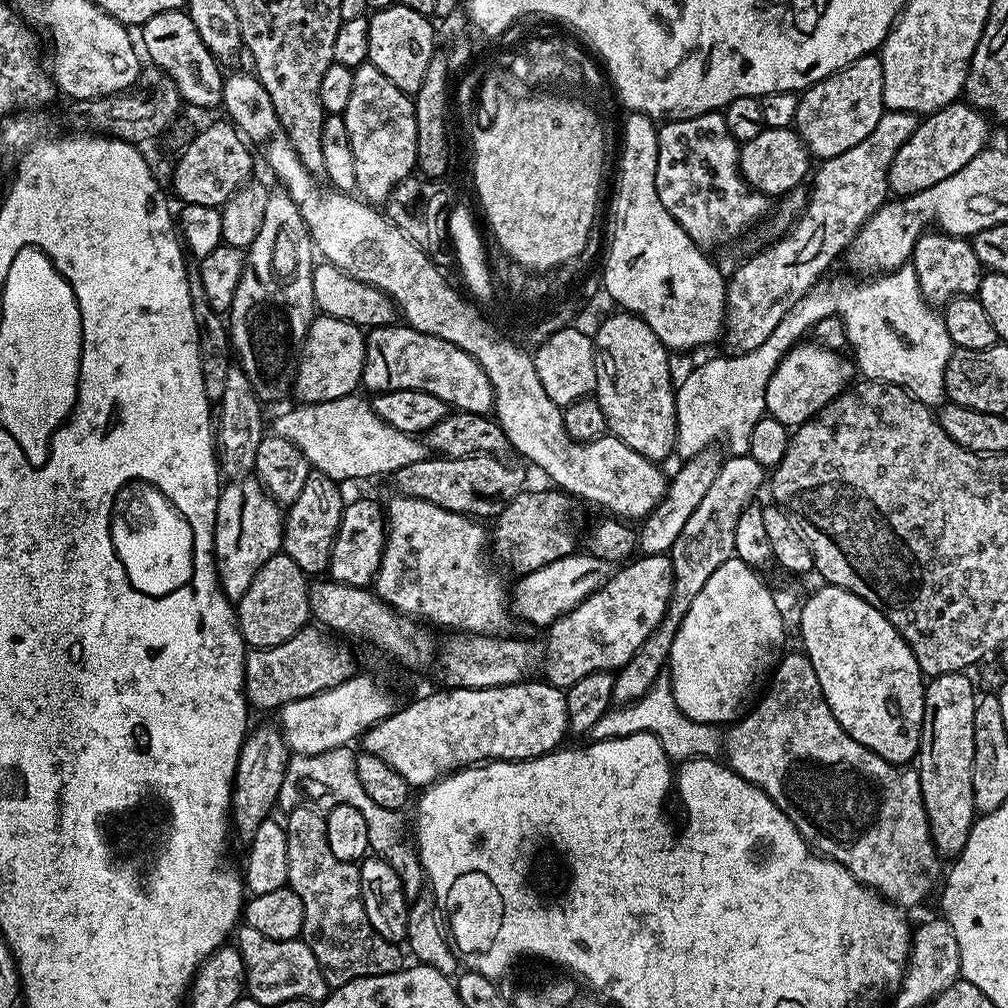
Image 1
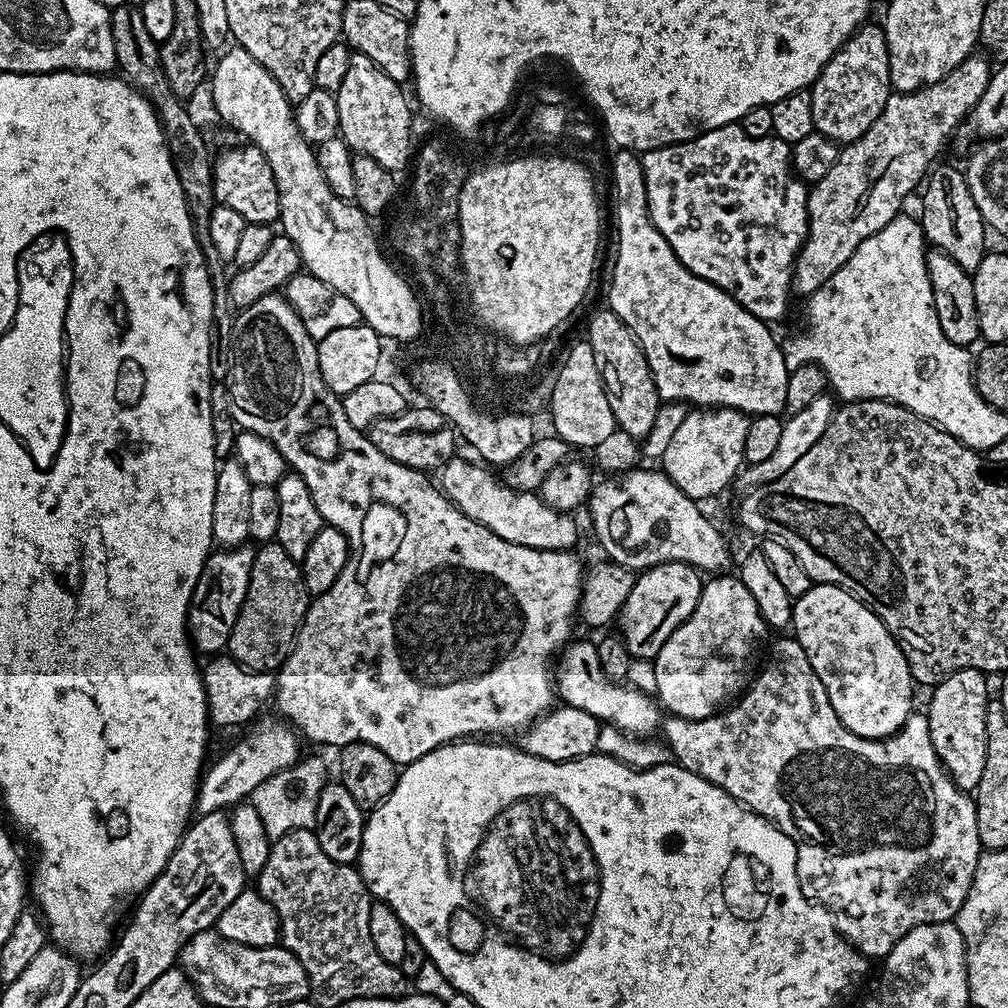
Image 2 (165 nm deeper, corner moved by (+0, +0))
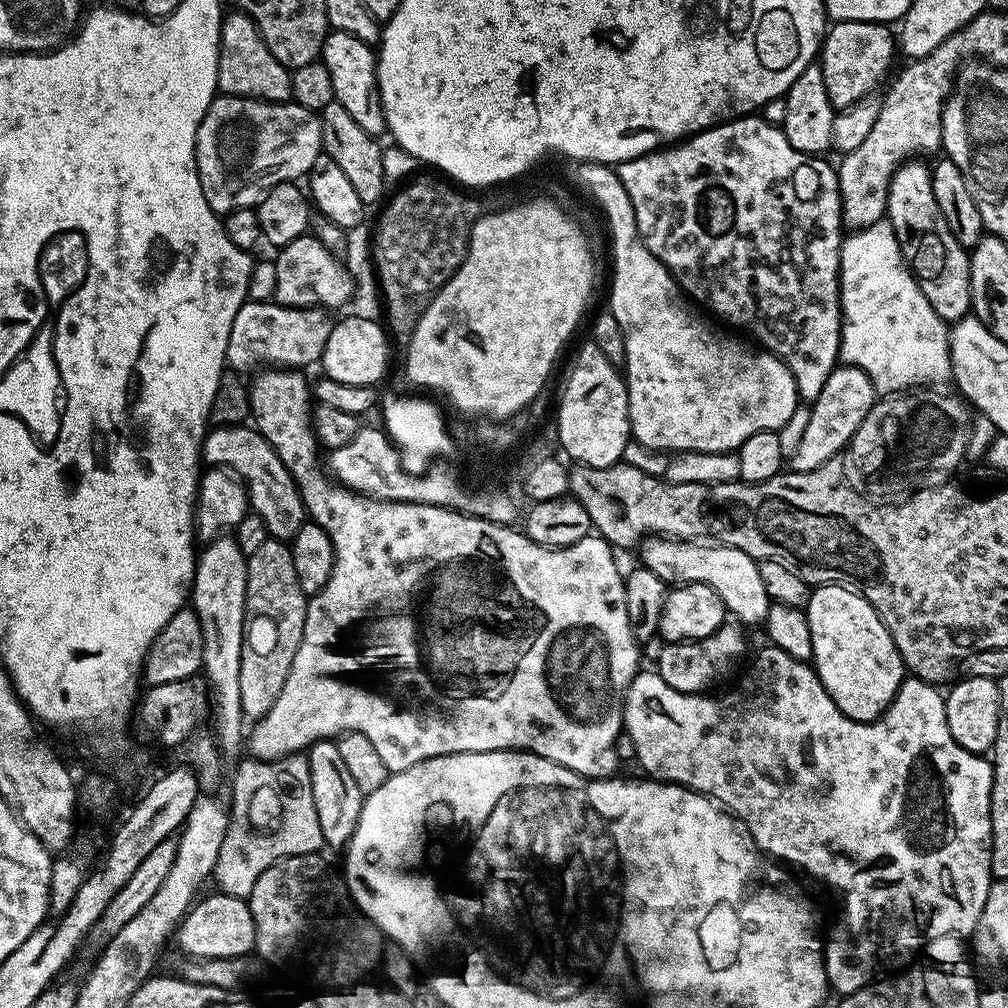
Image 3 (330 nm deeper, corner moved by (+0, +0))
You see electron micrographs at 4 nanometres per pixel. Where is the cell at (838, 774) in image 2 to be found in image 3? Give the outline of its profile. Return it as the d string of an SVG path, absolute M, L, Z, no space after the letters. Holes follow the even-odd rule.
M764 646L760 652L760 657L752 664L752 669L745 674L740 680L740 688L736 688L733 692L728 692L725 696L712 696L716 694L697 694L695 692L679 692L674 690L665 680L660 677L659 671L641 670L637 672L632 679L632 684L628 687L628 692L624 695L624 732L628 733L634 742L634 750L636 751L636 760L645 768L647 775L653 780L662 780L670 784L680 784L684 788L692 788L696 792L701 792L703 796L710 796L717 804L723 806L733 816L739 818L750 830L750 834L754 838L754 842L760 847L761 852L765 856L777 861L783 862L785 865L797 864L808 875L814 879L826 884L830 888L834 888L840 894L840 916L836 924L832 928L832 935L827 935L825 939L824 949L824 969L827 971L829 985L833 989L840 991L841 997L850 995L851 992L857 992L859 988L871 983L876 977L876 973L880 968L888 968L890 966L901 967L905 965L910 955L923 949L928 941L936 937L959 936L968 938L973 935L978 926L978 922L982 918L982 910L986 906L986 898L990 886L994 882L992 875L992 807L990 806L990 798L992 797L992 762L991 759L985 758L981 753L971 752L962 746L958 746L958 742L954 742L954 738L950 734L950 726L946 726L946 706L944 705L944 696L941 689L934 684L928 684L925 680L917 680L915 678L905 678L900 683L900 689L896 691L896 696L892 700L892 705L884 711L884 715L878 720L865 722L862 720L851 720L846 714L842 714L842 710L838 710L838 706L830 698L830 694L822 686L820 677L816 675L815 667L809 666L803 660L795 660L790 658L790 654L786 654L786 650L778 650L771 646Z

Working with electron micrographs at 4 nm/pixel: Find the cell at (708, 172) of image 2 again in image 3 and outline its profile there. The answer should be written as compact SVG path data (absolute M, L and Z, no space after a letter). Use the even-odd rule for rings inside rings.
M760 114L725 120L715 124L713 128L706 128L695 136L687 137L683 142L648 152L645 156L633 160L623 160L615 165L615 169L622 186L626 186L630 206L634 206L638 234L650 250L650 254L654 254L658 262L668 267L668 273L697 305L705 304L713 312L713 317L721 316L722 319L729 320L734 327L745 328L753 336L751 339L763 351L778 357L790 370L796 383L797 397L801 401L816 400L818 394L822 394L822 386L826 386L826 378L830 378L840 360L840 245L846 225L842 214L840 177L837 169L833 165L831 168L819 155L794 150L794 146L790 146L786 138L783 127L766 122Z

